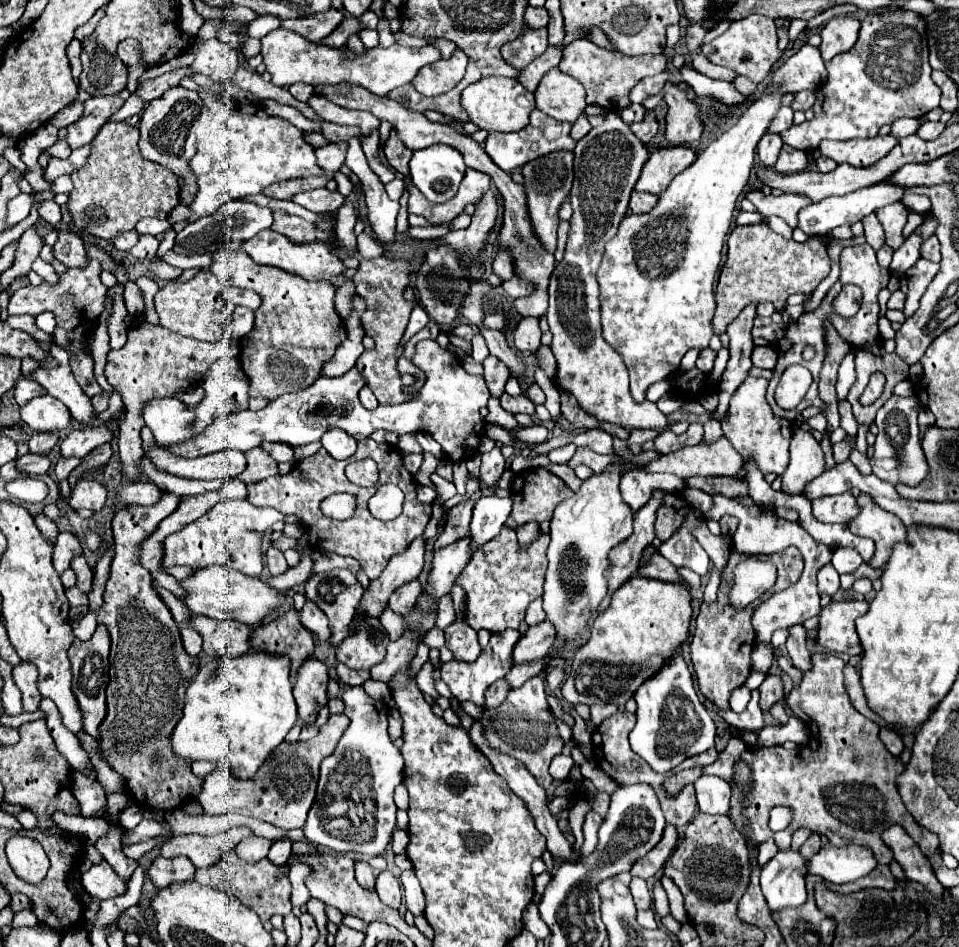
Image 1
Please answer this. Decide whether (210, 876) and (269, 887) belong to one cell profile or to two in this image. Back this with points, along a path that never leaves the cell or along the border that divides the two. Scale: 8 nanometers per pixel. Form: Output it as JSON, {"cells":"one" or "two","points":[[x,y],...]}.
{"cells":"one","points":[[240,882]]}

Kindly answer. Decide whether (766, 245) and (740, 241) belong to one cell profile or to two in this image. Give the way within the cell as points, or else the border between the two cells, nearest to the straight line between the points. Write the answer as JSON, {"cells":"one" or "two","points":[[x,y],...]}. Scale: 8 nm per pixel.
{"cells":"one","points":[[753,246]]}

